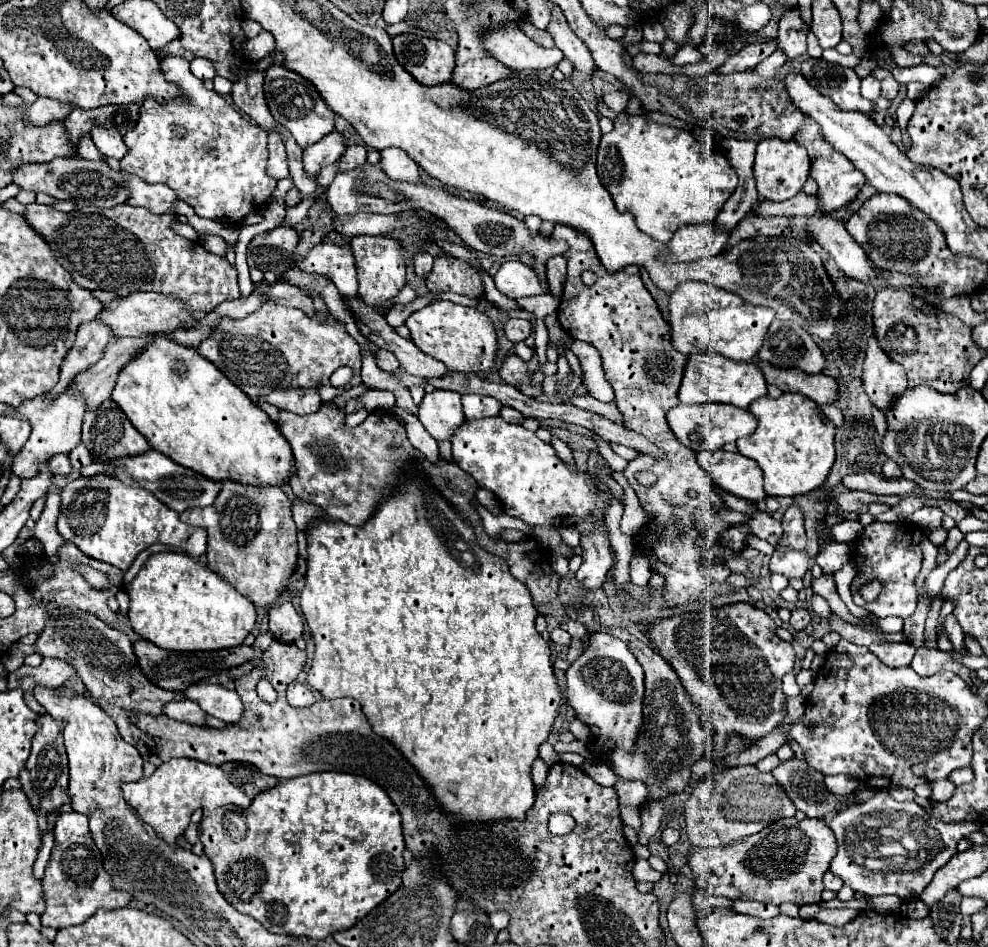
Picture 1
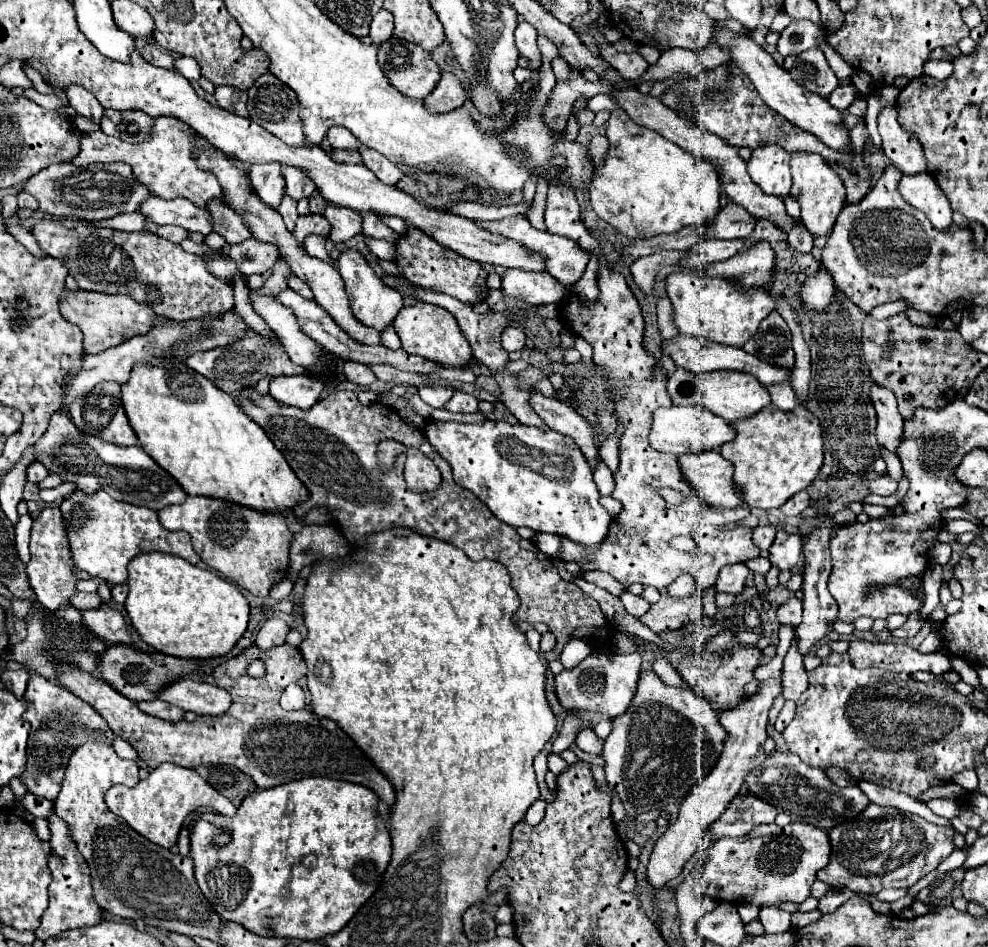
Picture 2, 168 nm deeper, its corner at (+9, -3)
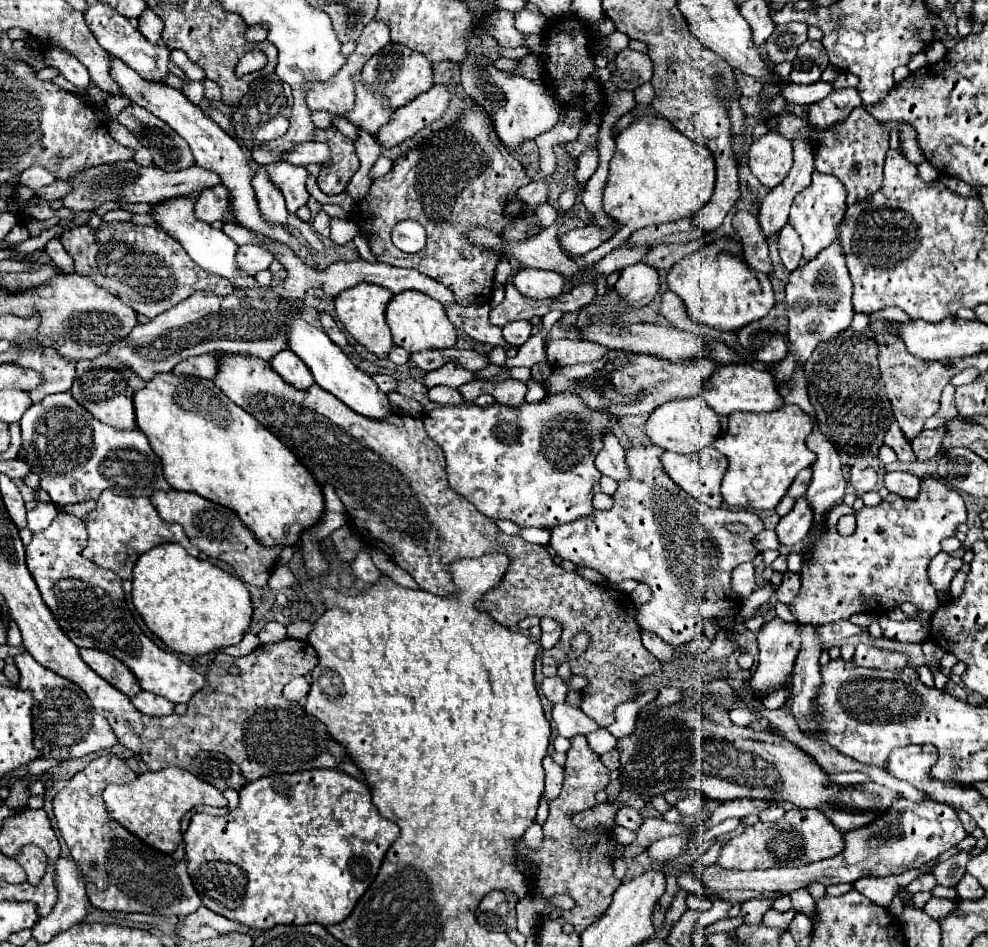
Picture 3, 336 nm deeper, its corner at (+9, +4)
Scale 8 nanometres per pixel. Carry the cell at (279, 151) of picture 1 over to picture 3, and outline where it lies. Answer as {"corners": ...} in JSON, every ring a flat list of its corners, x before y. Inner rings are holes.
{"corners":[[259,166,253,178,253,190,257,198,257,206,267,222,273,222,275,226,287,226,287,208,281,192,275,188,275,184,267,178,265,170]]}

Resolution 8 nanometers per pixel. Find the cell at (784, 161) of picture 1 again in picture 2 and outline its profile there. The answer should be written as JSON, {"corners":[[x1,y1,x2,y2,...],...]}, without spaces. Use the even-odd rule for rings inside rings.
{"corners":[[779,145,757,147,747,161,747,173,763,193,785,199,793,183,790,159,791,154,785,153]]}

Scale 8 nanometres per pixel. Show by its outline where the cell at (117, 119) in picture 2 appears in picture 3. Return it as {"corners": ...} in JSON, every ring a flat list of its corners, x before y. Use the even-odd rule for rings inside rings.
{"corners":[[129,106,117,116,117,122,127,126,137,136,139,144,151,152,153,164,157,168,165,172,177,172,195,164,189,144,175,134,169,124,145,108]]}

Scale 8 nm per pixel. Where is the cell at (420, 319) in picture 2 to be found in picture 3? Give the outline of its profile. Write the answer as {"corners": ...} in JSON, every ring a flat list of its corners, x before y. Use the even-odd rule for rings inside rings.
{"corners":[[401,292,393,294,393,298,387,304,385,320,391,328,393,340,397,346,405,348,409,354,429,350,429,348,453,348,457,342,457,330,449,322,443,306,421,292]]}

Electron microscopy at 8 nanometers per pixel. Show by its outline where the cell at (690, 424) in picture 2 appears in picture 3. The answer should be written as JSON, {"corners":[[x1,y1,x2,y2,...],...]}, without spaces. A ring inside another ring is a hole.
{"corners":[[695,396,687,400,673,400,653,410,649,420,643,424,643,434,649,438,651,444,663,450,679,452,679,454,693,454,709,446,721,434,721,420,701,396]]}

